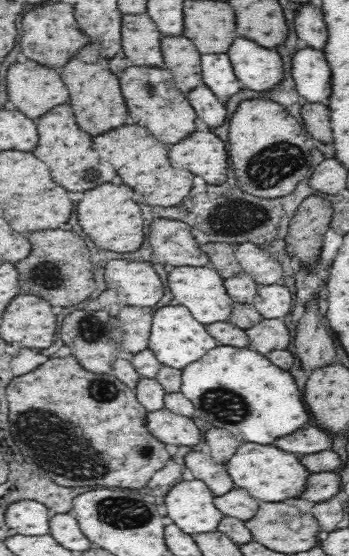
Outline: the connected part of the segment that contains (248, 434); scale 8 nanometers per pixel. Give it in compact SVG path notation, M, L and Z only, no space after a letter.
M224 345L214 347L212 351L208 351L208 355L204 355L204 359L200 358L184 367L181 375L181 392L192 401L195 409L193 417L208 421L214 427L228 429L240 441L270 445L274 439L290 435L310 421L310 415L300 399L300 391L294 377L288 371L272 365L264 355L258 355L250 349L224 347Z

